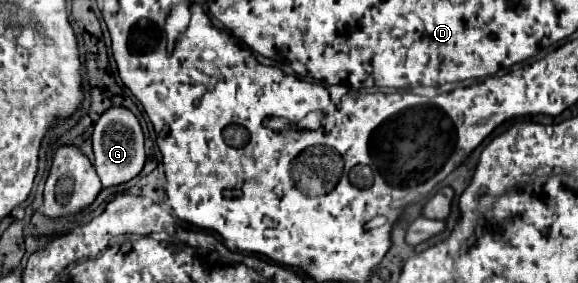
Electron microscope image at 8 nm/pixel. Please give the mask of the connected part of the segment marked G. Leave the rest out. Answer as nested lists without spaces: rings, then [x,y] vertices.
[[[111,106],[107,112],[103,112],[93,130],[93,152],[95,152],[93,166],[101,178],[103,188],[125,184],[143,170],[147,160],[143,146],[143,130],[131,110],[121,106]]]

